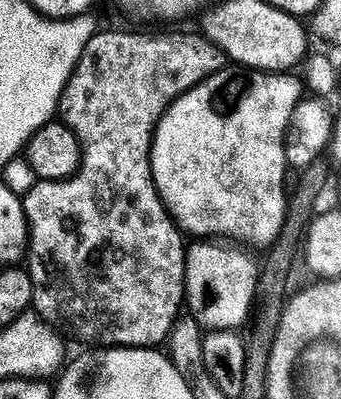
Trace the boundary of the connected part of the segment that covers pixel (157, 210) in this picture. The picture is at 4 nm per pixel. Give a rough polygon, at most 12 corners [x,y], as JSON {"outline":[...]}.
{"outline":[[199,34],[89,40],[79,171],[23,198],[59,266],[34,312],[162,347],[185,235],[151,178],[167,109],[225,66]]}

